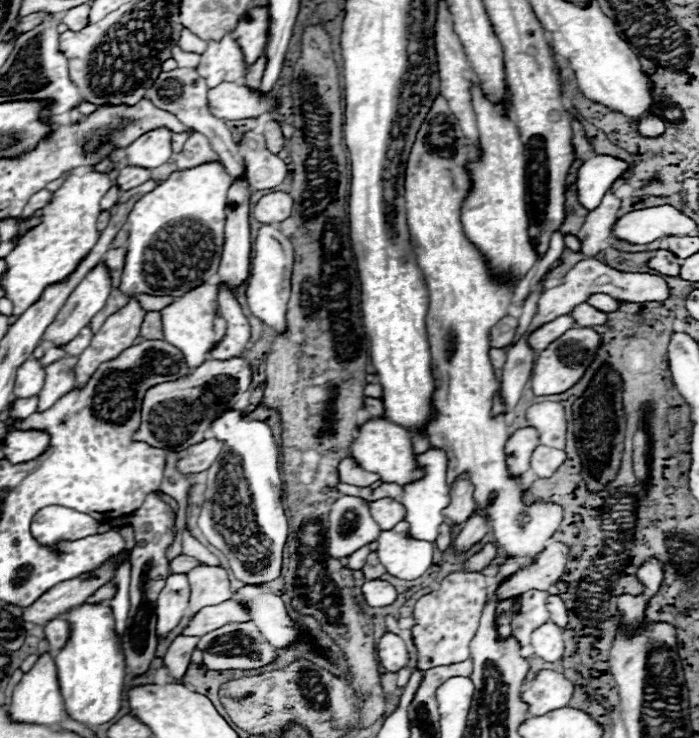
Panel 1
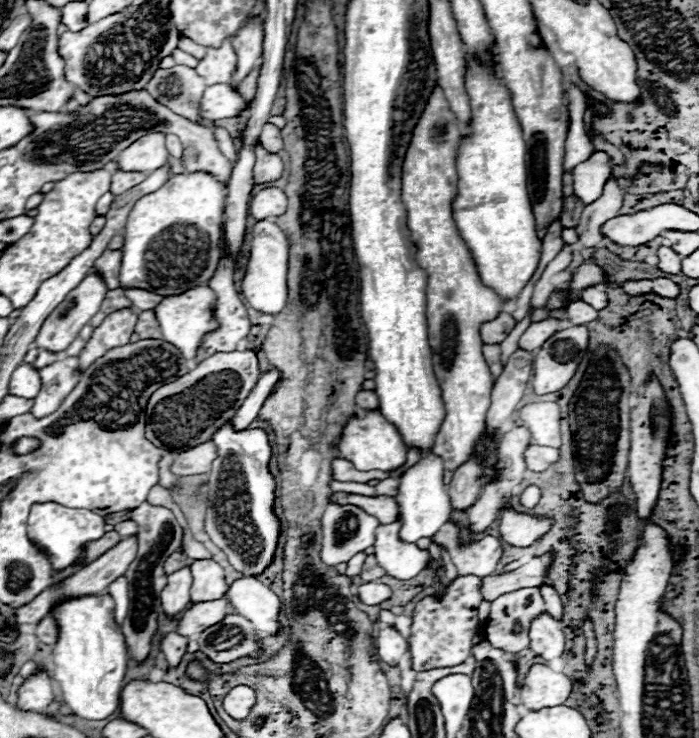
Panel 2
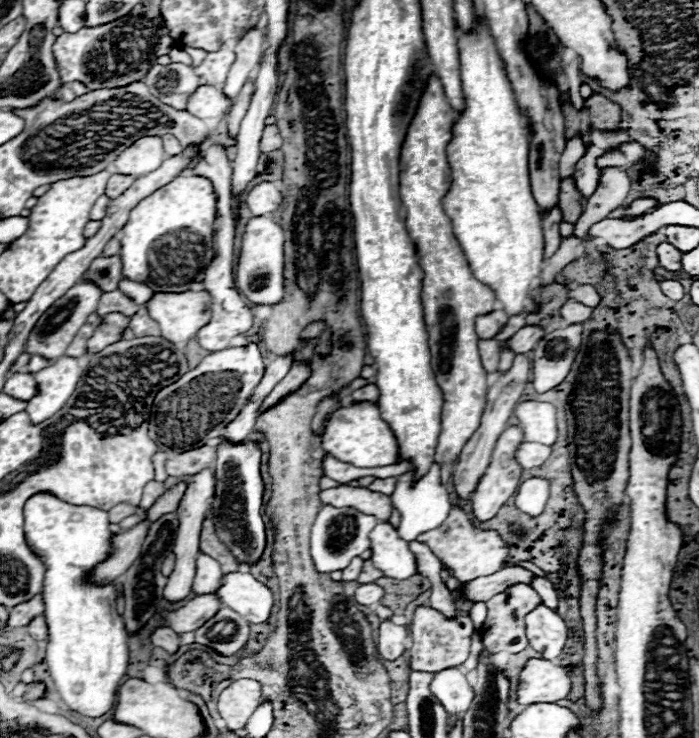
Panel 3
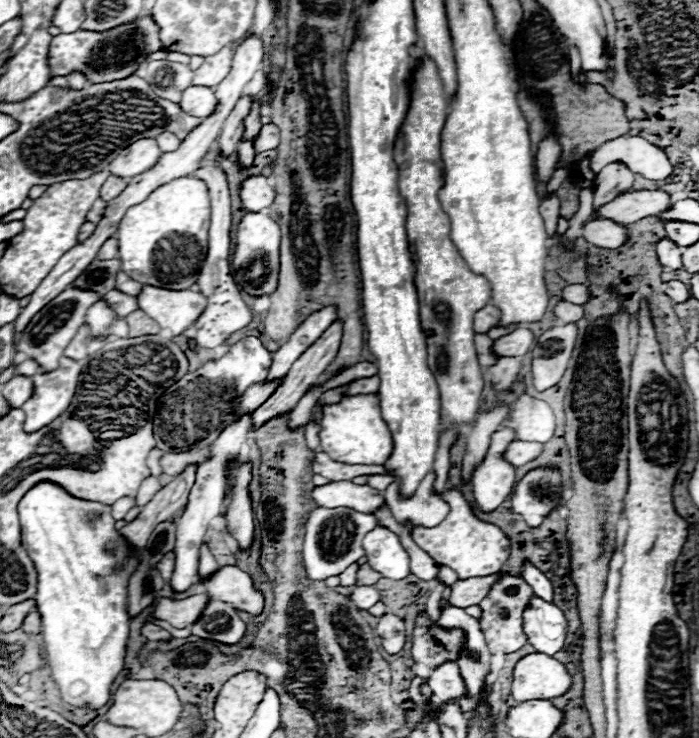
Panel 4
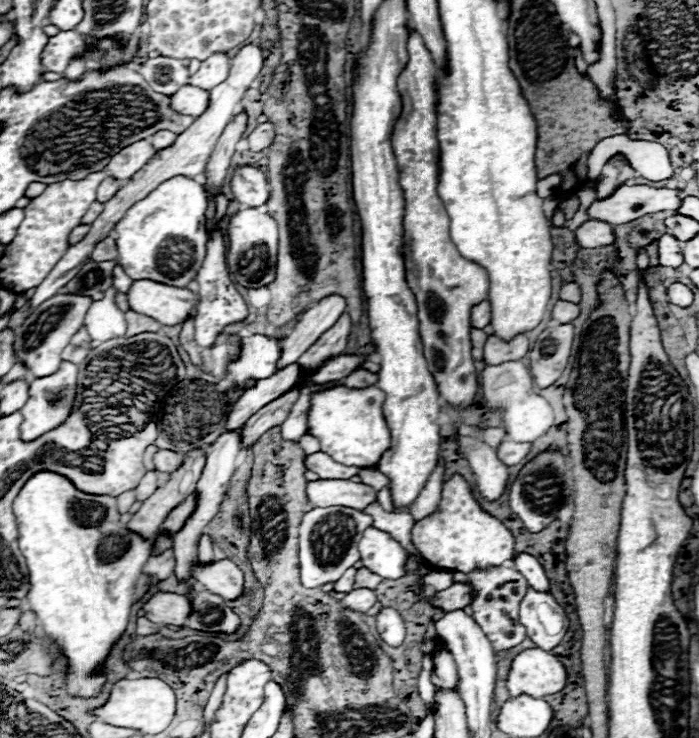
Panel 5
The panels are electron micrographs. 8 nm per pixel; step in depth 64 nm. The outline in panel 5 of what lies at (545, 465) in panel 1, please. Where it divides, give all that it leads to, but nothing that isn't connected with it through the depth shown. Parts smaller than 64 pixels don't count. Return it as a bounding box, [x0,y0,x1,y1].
[498,440,530,466]

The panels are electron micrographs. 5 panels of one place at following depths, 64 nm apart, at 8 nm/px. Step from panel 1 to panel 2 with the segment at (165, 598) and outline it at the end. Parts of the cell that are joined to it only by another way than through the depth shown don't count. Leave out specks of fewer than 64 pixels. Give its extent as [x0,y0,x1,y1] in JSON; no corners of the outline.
[160,566,192,616]

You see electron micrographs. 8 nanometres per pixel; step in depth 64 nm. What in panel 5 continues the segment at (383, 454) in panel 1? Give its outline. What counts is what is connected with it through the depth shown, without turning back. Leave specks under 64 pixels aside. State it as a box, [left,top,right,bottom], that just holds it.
[308,384,390,468]

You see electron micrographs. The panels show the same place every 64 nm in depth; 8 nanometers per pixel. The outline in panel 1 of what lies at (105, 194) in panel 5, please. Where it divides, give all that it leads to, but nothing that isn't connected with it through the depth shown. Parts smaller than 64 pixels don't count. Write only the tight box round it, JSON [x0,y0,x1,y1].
[114,166,150,192]

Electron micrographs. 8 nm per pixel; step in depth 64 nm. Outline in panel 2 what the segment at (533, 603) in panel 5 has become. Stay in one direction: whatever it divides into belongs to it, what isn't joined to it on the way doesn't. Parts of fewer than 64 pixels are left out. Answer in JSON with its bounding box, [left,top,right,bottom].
[530,612,564,660]

